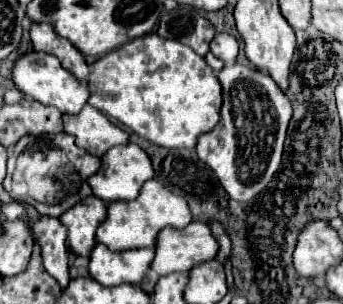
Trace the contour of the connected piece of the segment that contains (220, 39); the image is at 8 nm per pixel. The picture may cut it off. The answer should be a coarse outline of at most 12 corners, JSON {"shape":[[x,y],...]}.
{"shape":[[217,34],[211,52],[225,64],[233,64],[239,42],[231,34]]}

